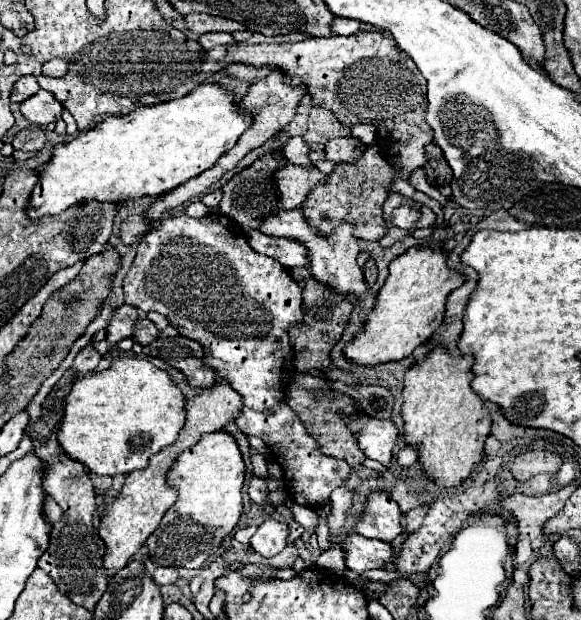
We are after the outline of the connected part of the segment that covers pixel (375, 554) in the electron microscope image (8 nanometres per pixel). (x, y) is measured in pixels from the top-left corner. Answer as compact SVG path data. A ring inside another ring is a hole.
M354 532L348 534L344 538L344 544L340 542L340 546L344 550L346 568L356 574L362 574L374 568L384 568L386 562L392 558L392 546L388 542L370 540Z

